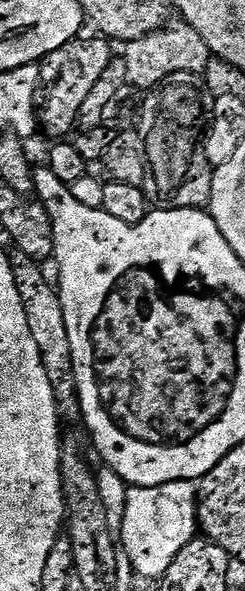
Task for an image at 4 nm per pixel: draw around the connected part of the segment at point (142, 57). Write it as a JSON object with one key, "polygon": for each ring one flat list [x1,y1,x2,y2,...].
{"polygon":[[182,22,168,23,166,28,145,34,145,38,128,40,124,48,127,49,121,52,121,58,127,70,127,83,132,89,150,90,173,74,203,74,213,64,209,46,205,46,205,38,201,38,193,26]]}

